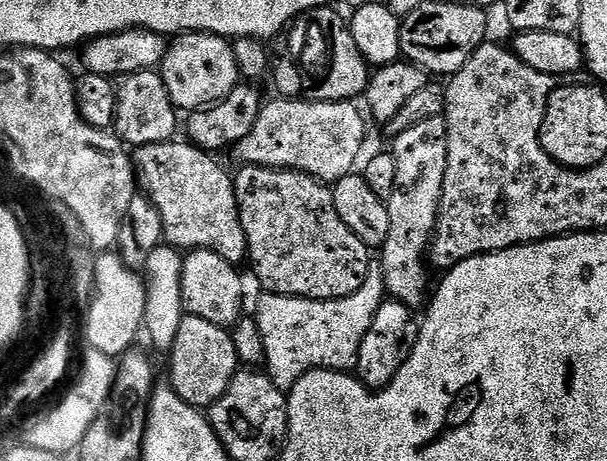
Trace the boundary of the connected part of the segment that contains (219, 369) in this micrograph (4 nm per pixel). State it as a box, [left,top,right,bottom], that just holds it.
[169,315,240,410]

